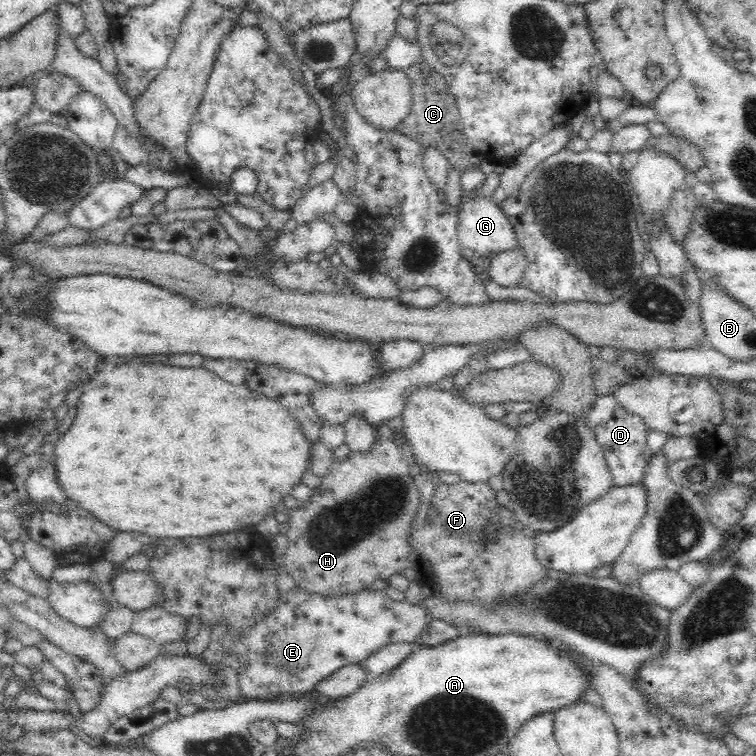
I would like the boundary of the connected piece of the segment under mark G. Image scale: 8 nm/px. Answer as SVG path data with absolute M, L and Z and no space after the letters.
M463 192L461 196L461 209L457 212L458 238L463 248L468 248L476 256L492 258L496 253L518 249L518 239L513 224L505 215L501 205L492 203L490 197L477 197L470 199L469 192Z

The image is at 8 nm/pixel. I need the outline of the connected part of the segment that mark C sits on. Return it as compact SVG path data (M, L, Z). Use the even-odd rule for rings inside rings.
M410 66L407 77L412 84L412 100L409 113L402 119L402 122L394 128L397 133L414 139L424 150L426 147L434 147L444 155L449 162L449 167L457 171L478 169L481 156L466 138L463 133L463 122L459 115L457 100L450 95L448 83L443 76L432 72L422 74L420 66Z

